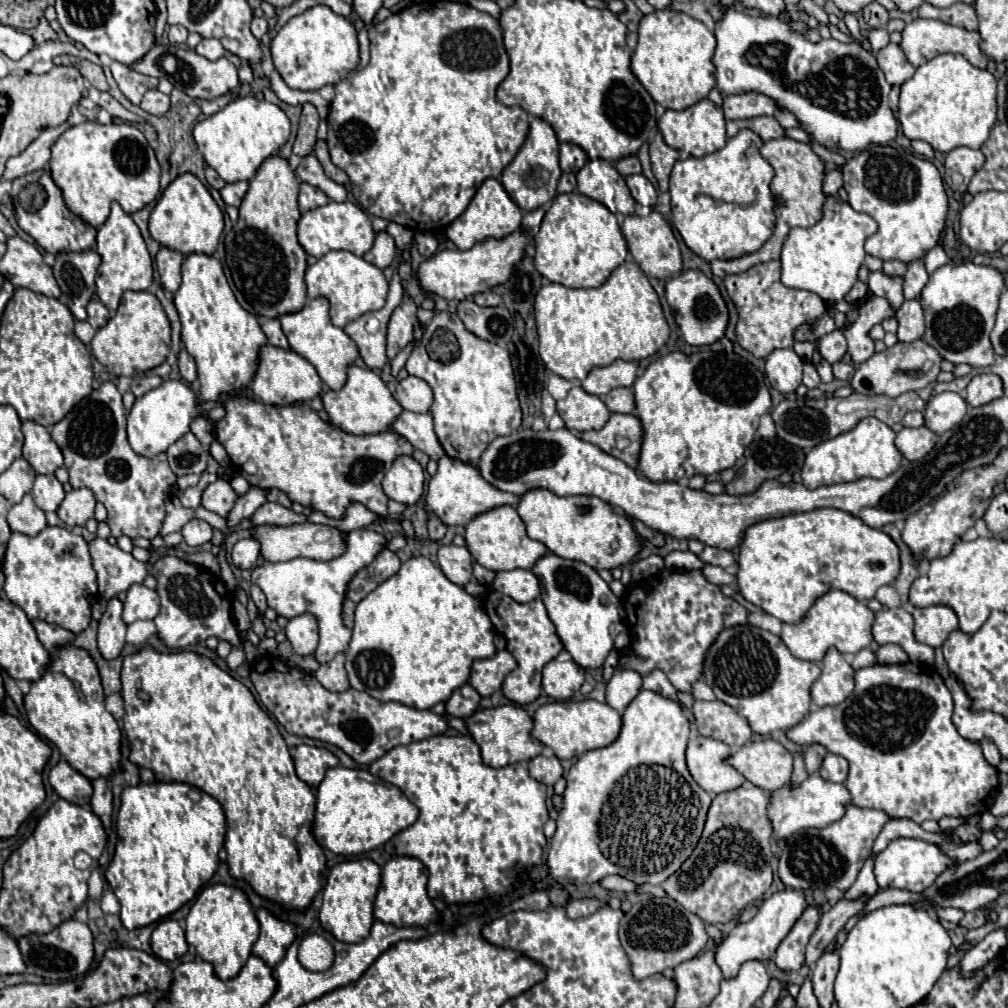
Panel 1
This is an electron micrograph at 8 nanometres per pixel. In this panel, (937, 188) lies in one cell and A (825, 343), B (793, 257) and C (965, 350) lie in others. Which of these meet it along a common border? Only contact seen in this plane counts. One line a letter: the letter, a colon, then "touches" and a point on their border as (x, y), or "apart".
A: apart
B: touches (871, 218)
C: touches (924, 286)

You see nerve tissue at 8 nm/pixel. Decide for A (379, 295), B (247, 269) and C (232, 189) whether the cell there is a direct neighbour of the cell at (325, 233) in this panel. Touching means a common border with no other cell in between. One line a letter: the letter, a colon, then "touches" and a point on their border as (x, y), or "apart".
A: touches (341, 249)
B: touches (297, 236)
C: apart

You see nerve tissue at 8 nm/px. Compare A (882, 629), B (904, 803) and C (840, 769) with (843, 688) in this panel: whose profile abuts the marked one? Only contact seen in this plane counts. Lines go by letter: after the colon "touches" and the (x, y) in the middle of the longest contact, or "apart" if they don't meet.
A: apart
B: touches (842, 700)
C: apart

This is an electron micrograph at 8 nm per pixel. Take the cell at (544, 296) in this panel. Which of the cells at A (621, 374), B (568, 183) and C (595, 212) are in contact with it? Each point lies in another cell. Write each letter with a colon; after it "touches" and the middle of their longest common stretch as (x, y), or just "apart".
A: touches (607, 366)
B: apart
C: touches (591, 287)

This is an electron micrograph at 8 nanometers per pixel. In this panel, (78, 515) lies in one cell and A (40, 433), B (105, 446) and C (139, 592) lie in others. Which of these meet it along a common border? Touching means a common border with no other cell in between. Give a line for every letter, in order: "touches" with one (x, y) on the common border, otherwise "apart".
A: apart
B: touches (88, 488)
C: apart

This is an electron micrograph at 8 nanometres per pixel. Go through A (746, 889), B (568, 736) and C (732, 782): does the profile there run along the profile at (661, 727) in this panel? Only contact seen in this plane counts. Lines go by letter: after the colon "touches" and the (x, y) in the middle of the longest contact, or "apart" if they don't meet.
A: touches (695, 845)
B: touches (606, 744)
C: touches (689, 771)

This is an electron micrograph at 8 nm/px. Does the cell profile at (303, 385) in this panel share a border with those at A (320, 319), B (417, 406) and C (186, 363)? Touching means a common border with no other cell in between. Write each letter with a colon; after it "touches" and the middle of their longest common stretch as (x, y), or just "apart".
A: touches (309, 362)
B: apart
C: apart

